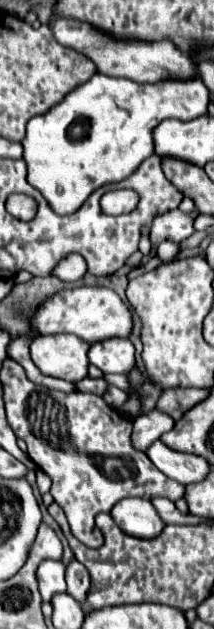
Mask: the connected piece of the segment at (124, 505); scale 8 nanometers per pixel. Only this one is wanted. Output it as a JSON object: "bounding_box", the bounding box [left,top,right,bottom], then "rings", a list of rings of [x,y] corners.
{"bounding_box":[110,497,166,538],"rings":[[[127,497],[120,500],[110,510],[110,516],[122,528],[122,532],[138,538],[156,536],[156,532],[166,526],[152,502],[144,498]]]}

